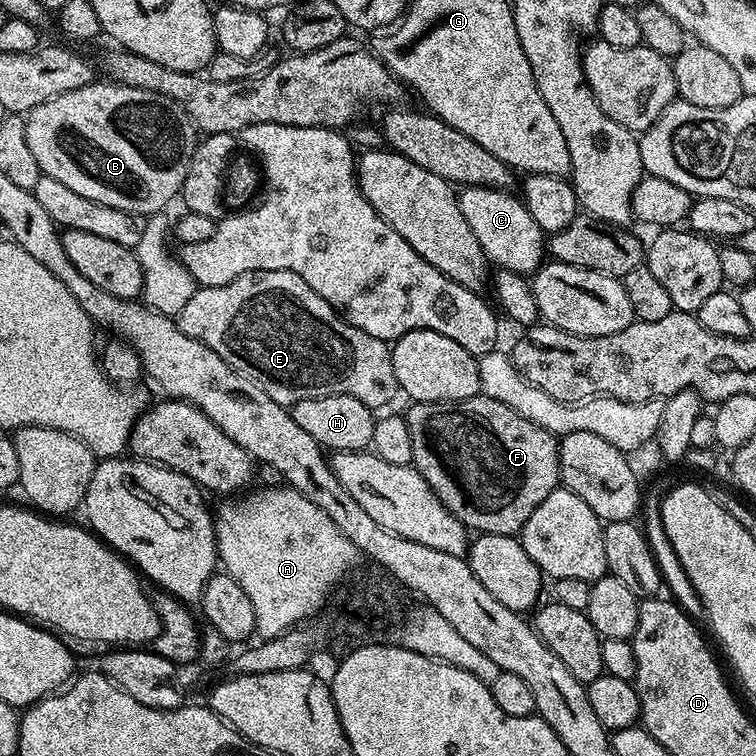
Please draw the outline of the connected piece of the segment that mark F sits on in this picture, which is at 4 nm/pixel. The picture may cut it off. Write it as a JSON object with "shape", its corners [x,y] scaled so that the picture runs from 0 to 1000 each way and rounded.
{"shape":[[[636,521],[602,532],[583,532],[579,534],[550,532],[544,538],[545,541],[537,545],[537,554],[542,563],[542,590],[548,590],[545,614],[550,623],[558,627],[558,632],[563,632],[569,648],[574,648],[574,653],[579,653],[585,669],[590,669],[590,675],[595,675],[595,680],[601,680],[601,685],[606,685],[612,690],[615,698],[626,705],[639,706],[647,704],[648,706],[664,706],[665,709],[683,709],[688,700],[693,697],[696,685],[701,685],[701,680],[706,680],[706,675],[712,675],[716,664],[741,640],[741,589],[737,578],[722,569],[717,569],[717,563],[706,563],[706,558],[690,553],[690,548],[680,548],[680,542],[675,542],[675,537],[664,537],[664,532],[653,532],[653,526]]]}

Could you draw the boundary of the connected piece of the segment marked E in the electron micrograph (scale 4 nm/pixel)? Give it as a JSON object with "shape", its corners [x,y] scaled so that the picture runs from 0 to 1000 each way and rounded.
{"shape":[[[341,357],[310,368],[299,378],[261,380],[257,394],[241,405],[235,427],[241,442],[278,458],[288,474],[352,516],[362,532],[377,537],[405,526],[458,521],[474,526],[487,540],[501,542],[526,524],[515,451],[495,447],[495,442],[459,429],[450,414],[384,357]]]}

